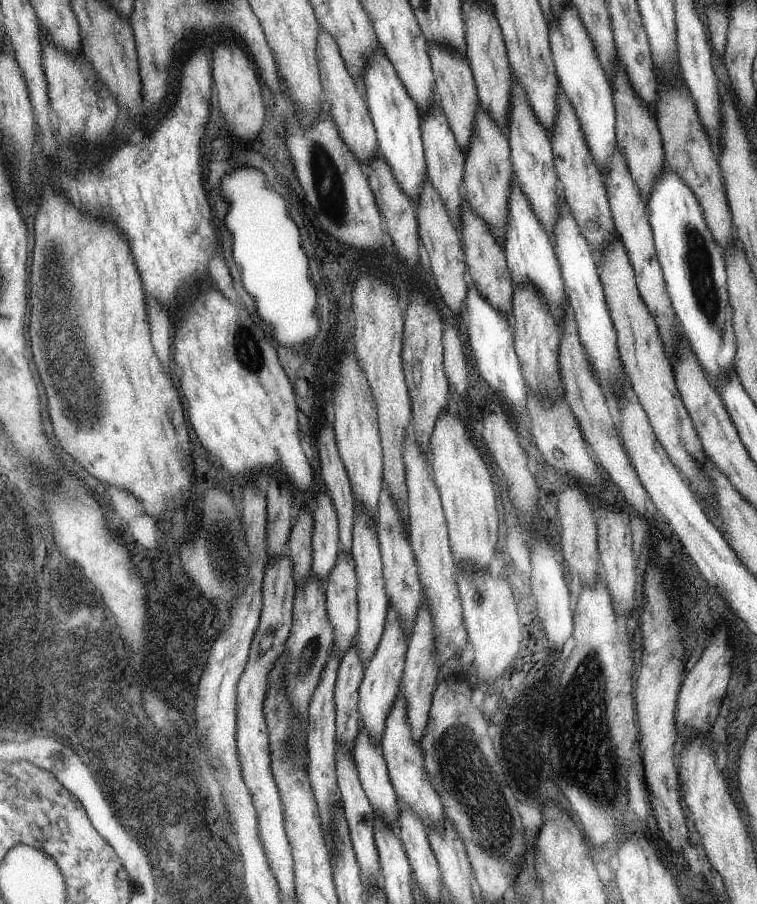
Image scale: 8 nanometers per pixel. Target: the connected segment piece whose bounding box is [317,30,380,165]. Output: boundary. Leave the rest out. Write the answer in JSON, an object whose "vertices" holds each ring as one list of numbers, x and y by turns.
{"vertices":[[321,30,317,38,317,54,320,57,321,83,324,87,323,103,328,108,330,114,334,116,341,138,348,144,353,154,361,159,364,164,374,160,372,154,376,152,376,133,372,126,372,119,368,114,368,104,363,88,359,86,353,78,345,59,341,56,341,48,333,35,326,30]]}

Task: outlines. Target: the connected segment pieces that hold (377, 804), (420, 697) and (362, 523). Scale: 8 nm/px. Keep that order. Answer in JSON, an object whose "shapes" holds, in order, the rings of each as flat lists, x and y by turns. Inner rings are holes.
{"shapes":[[[362,728,354,740,352,754,373,810,380,818,384,818,386,822,394,822,395,827,398,827,399,800,390,780,381,746,376,748,368,732]],[[425,601,422,602,420,612,417,614,417,624,414,625,412,634,409,634,408,654,405,657,405,676,401,680,400,696,407,699,409,708,409,722,413,728,414,739,421,742,425,729,429,724,429,712,432,708,434,688,436,688,436,672,438,664,432,656,432,621,433,616,430,606]],[[355,500,354,512,356,513,356,520,354,520,352,530,351,554,356,560,356,572,360,580,357,590,357,602,360,606,360,628,356,637,358,638,360,660,362,660,362,664,367,665,370,658,377,652,382,634,385,632,389,607,392,604,389,602,388,588,385,586,384,559,381,557,380,538,373,516,366,510,366,506,362,506,358,500]]]}

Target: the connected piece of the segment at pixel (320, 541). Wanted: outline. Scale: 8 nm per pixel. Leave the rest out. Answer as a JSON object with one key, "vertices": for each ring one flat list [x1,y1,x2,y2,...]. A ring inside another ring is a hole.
{"vertices":[[328,491,316,496,317,508,313,514,313,537,311,540,313,563,311,574,326,578,337,566,341,554,340,524,333,498]]}

